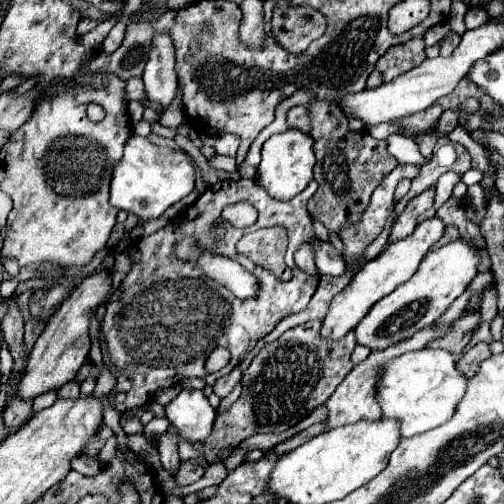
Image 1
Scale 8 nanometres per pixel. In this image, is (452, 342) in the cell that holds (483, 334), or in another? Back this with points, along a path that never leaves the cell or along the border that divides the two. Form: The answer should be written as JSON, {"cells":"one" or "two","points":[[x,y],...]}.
{"cells":"two","points":[[457,357],[463,352],[464,348],[470,342],[472,336],[478,331],[480,323]]}

